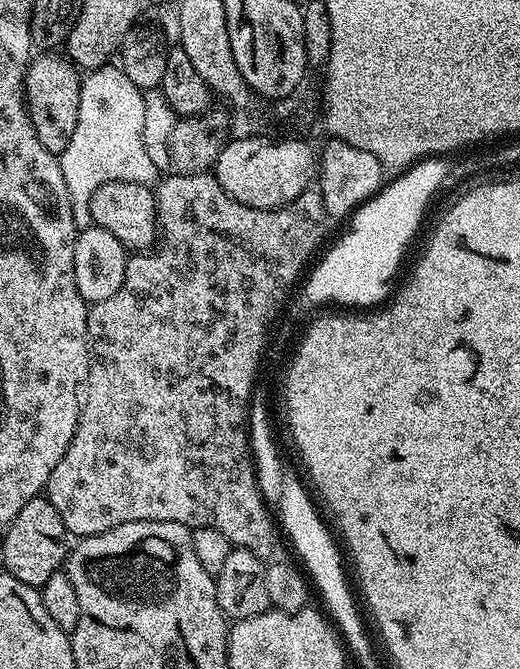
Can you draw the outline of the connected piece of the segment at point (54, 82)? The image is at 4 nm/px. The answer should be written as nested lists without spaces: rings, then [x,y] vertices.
[[[40,54],[28,66],[24,79],[24,103],[34,126],[34,134],[46,150],[57,154],[66,150],[78,122],[81,73],[64,54]]]

